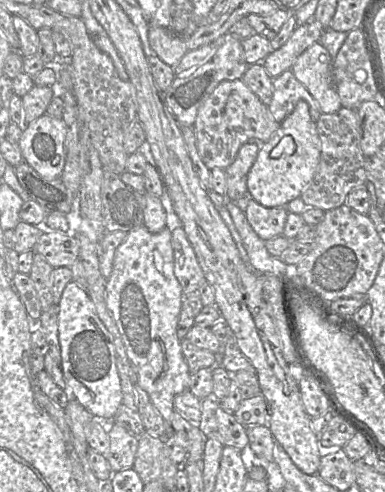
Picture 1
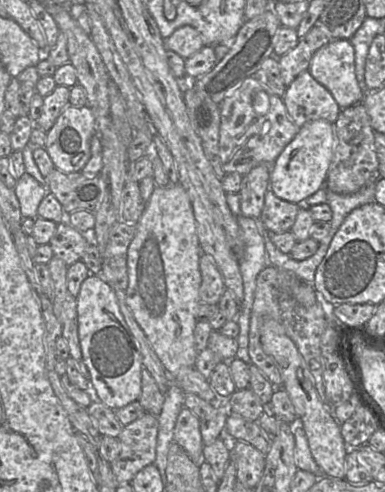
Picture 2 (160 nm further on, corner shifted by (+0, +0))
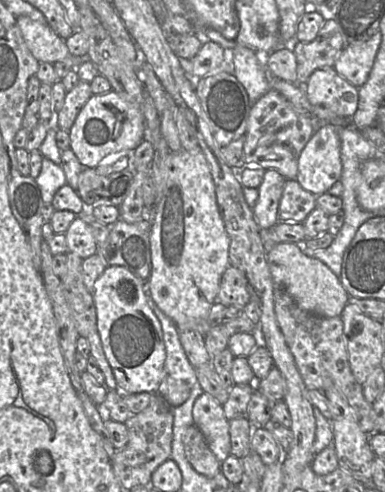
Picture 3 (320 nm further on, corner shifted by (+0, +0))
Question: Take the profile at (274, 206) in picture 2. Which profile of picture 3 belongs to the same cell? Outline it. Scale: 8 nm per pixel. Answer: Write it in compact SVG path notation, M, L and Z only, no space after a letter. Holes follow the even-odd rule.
M296 179L286 180L279 202L279 222L303 223L316 208L317 196L305 190Z

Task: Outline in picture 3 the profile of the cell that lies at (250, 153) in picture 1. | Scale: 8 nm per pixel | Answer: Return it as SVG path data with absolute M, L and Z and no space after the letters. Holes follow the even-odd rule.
M266 170L260 186L258 199L253 213L260 230L271 229L278 222L279 202L282 196L286 178L277 170Z

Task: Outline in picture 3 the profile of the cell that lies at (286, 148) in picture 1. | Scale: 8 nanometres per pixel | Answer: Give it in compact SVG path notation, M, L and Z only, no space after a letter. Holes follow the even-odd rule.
M326 123L312 135L298 159L296 180L316 196L326 193L342 174L339 127Z

